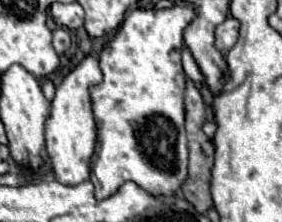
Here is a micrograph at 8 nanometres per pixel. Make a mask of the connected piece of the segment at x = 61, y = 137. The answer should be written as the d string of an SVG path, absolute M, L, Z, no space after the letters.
M84 56L68 76L56 88L56 94L50 102L50 116L46 122L46 154L50 158L50 168L58 182L74 186L88 180L88 164L96 144L96 124L92 114L92 104L88 88L102 80L100 62L96 56Z

